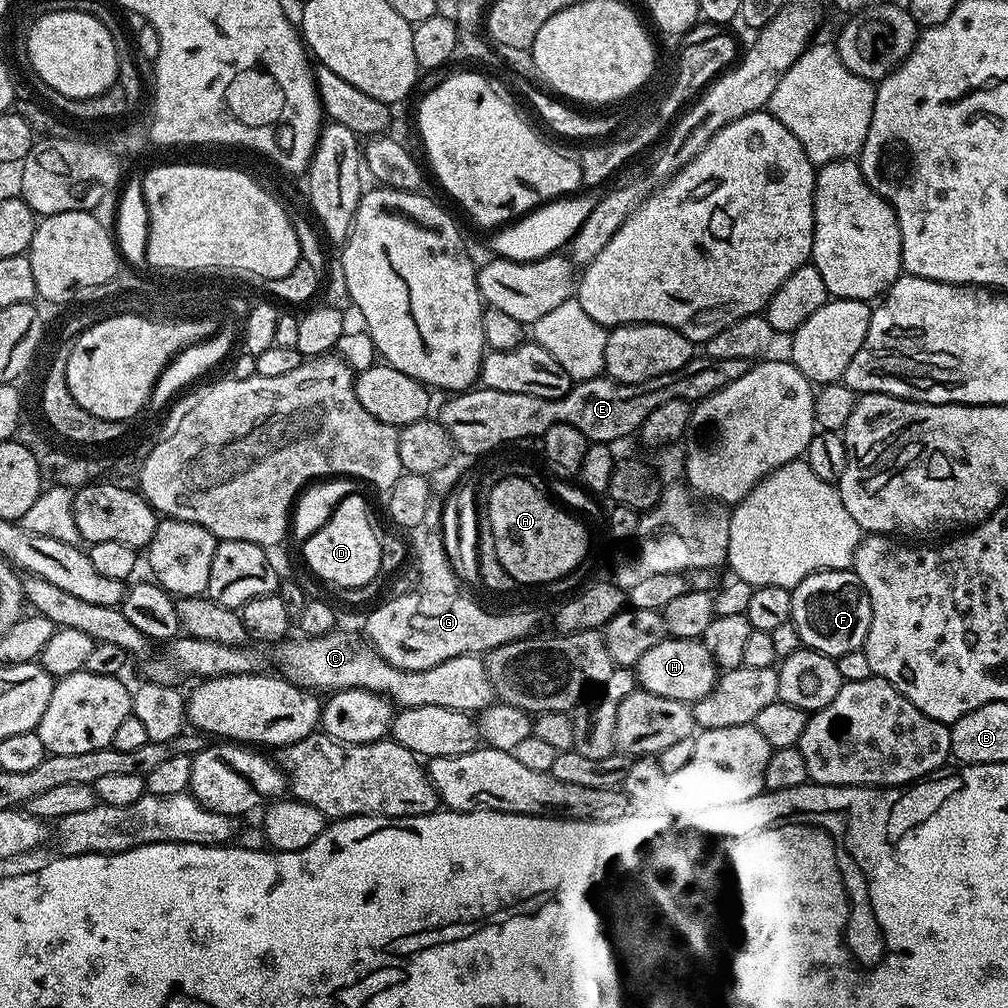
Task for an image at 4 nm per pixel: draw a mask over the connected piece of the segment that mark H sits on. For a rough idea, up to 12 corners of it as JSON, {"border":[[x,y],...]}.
{"border":[[666,638],[634,665],[639,687],[695,702],[716,689],[703,639]]}

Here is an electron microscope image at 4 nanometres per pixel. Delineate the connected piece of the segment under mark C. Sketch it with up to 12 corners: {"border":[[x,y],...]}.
{"border":[[359,635],[280,640],[279,675],[313,694],[379,692],[400,708],[479,714],[479,655],[390,666]]}

